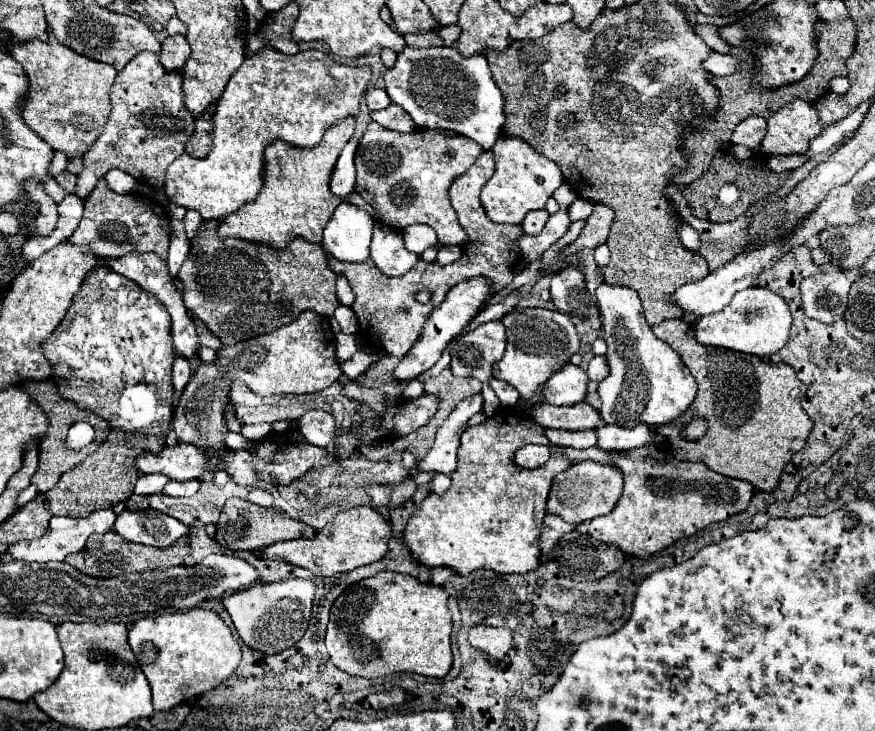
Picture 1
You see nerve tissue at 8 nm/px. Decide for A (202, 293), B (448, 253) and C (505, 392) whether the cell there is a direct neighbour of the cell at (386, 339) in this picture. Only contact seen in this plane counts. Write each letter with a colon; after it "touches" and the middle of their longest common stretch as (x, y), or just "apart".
A: touches (330, 266)
B: touches (449, 263)
C: apart

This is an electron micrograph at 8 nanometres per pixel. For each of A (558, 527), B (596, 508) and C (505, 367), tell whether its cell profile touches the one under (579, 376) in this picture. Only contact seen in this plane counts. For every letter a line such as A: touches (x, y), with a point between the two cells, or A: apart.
A: apart
B: apart
C: touches (552, 374)

